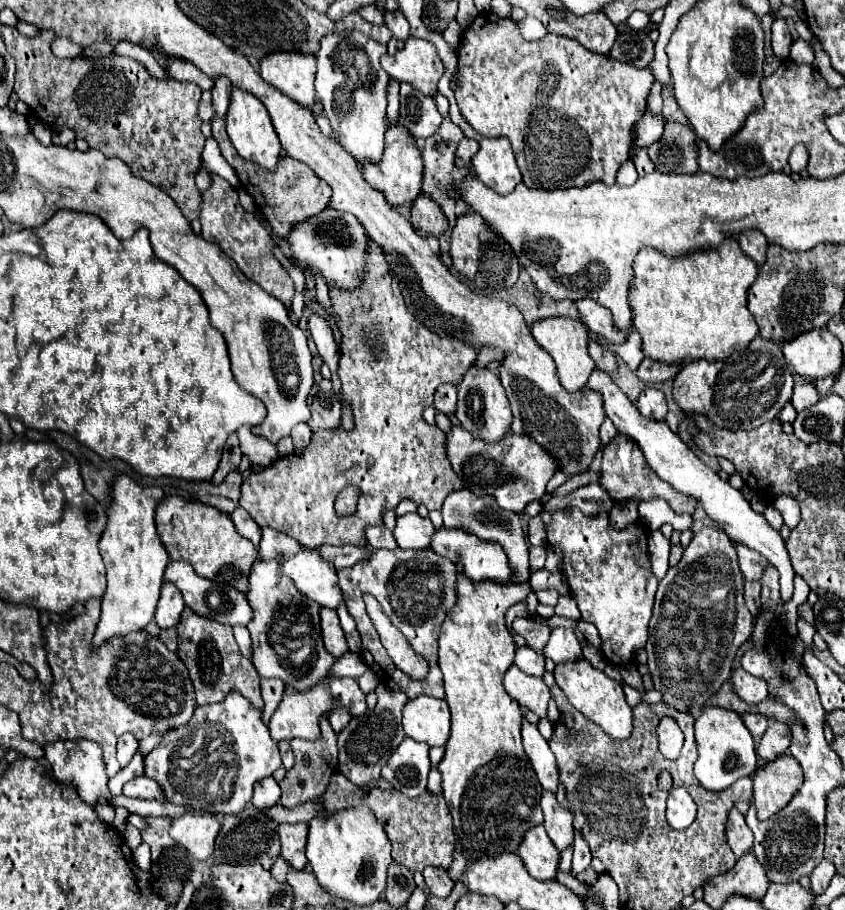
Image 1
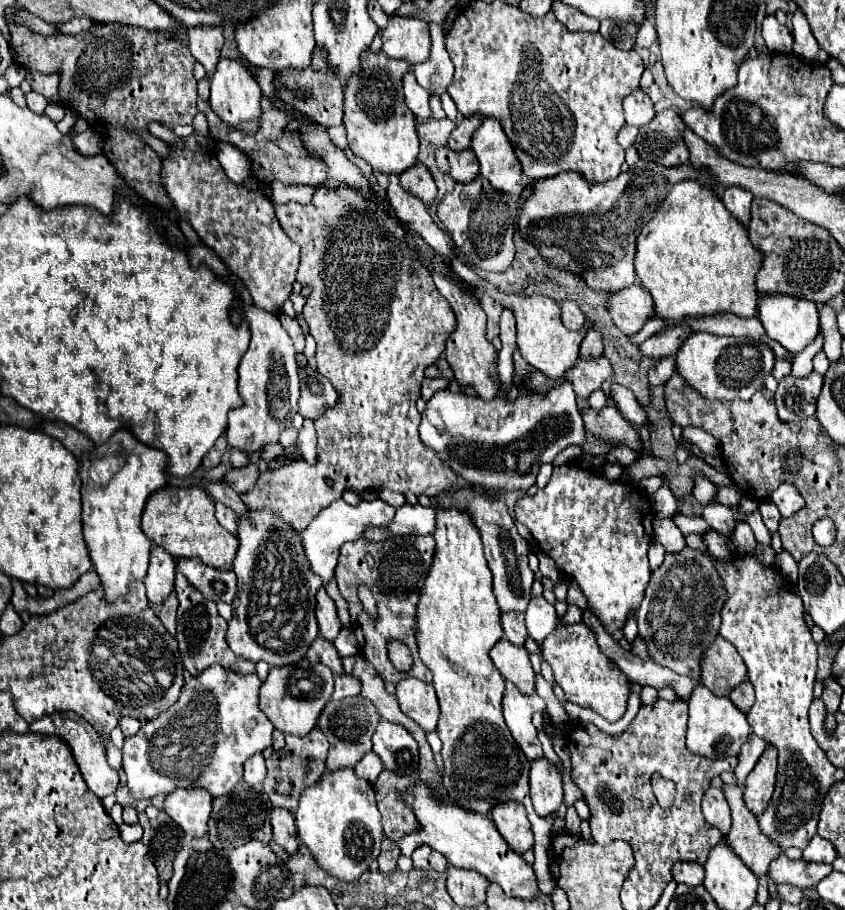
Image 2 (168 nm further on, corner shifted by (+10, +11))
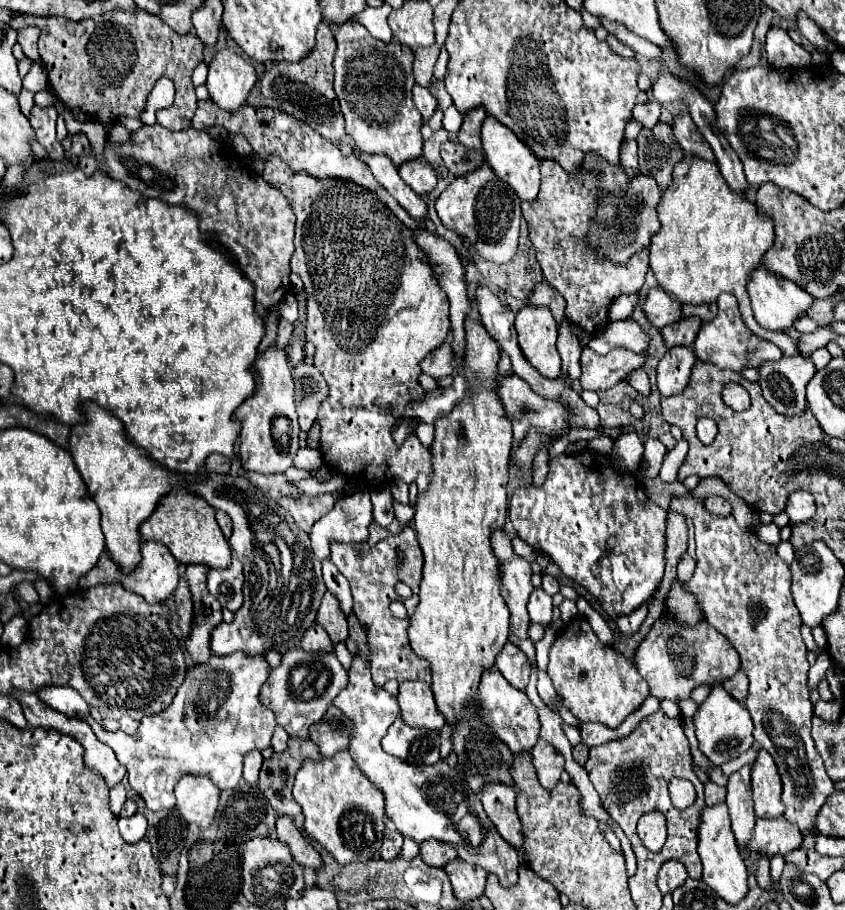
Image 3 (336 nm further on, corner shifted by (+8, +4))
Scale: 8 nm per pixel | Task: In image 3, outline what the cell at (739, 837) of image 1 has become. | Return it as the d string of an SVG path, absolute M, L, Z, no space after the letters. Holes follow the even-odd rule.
M706 782L706 784L704 784L706 804L724 802L724 796L726 796L726 788L724 788L724 786L718 786L718 784L714 784L714 782Z

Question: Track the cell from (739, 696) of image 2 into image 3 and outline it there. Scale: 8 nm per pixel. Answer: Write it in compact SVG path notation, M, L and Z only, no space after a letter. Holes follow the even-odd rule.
M738 670L736 676L724 680L722 684L730 696L734 696L738 702L744 702L748 696L748 676L744 674L744 670Z

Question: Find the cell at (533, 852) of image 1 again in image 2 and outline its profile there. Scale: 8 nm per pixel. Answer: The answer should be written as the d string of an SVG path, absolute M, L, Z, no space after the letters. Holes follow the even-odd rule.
M516 801L500 803L492 809L492 819L500 835L510 845L510 849L514 849L518 855L534 847L534 833L532 833L532 825L528 821L524 805Z

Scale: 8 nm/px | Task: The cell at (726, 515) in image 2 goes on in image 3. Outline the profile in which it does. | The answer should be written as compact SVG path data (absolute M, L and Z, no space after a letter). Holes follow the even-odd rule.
M708 496L706 506L710 512L714 512L718 516L728 516L728 512L732 512L732 506L722 496Z

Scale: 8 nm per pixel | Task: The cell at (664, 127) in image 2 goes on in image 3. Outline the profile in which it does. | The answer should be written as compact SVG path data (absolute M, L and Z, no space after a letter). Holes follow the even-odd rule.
M656 124L654 128L642 128L638 136L638 170L640 174L652 176L662 192L672 182L672 168L684 158L680 144L676 144L672 126Z

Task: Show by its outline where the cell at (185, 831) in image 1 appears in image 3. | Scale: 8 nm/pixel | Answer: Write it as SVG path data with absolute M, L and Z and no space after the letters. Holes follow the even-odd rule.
M184 774L176 788L176 808L186 822L196 822L200 828L208 828L214 820L220 790L208 780L208 776Z

